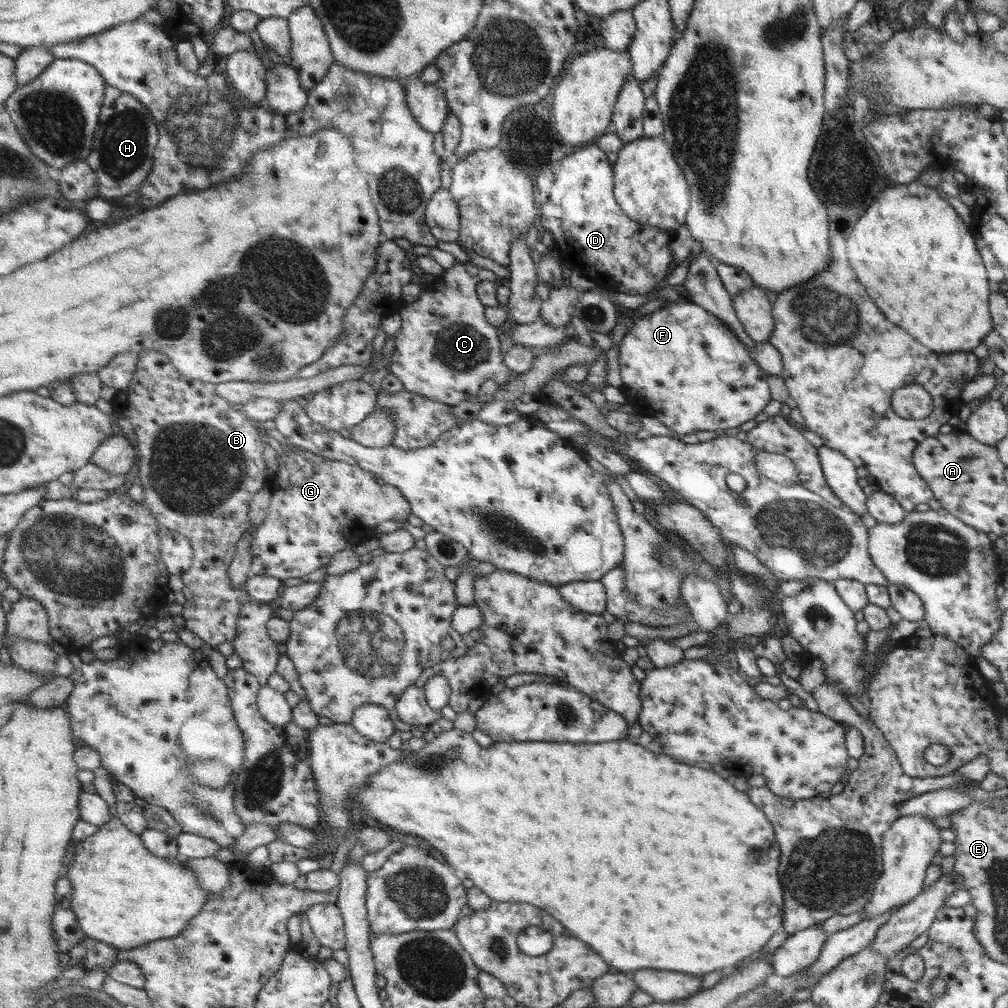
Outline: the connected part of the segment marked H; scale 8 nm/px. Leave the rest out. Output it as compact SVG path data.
M107 85L93 151L86 160L99 178L99 192L96 196L117 199L141 190L154 168L159 134L155 117L133 94Z

